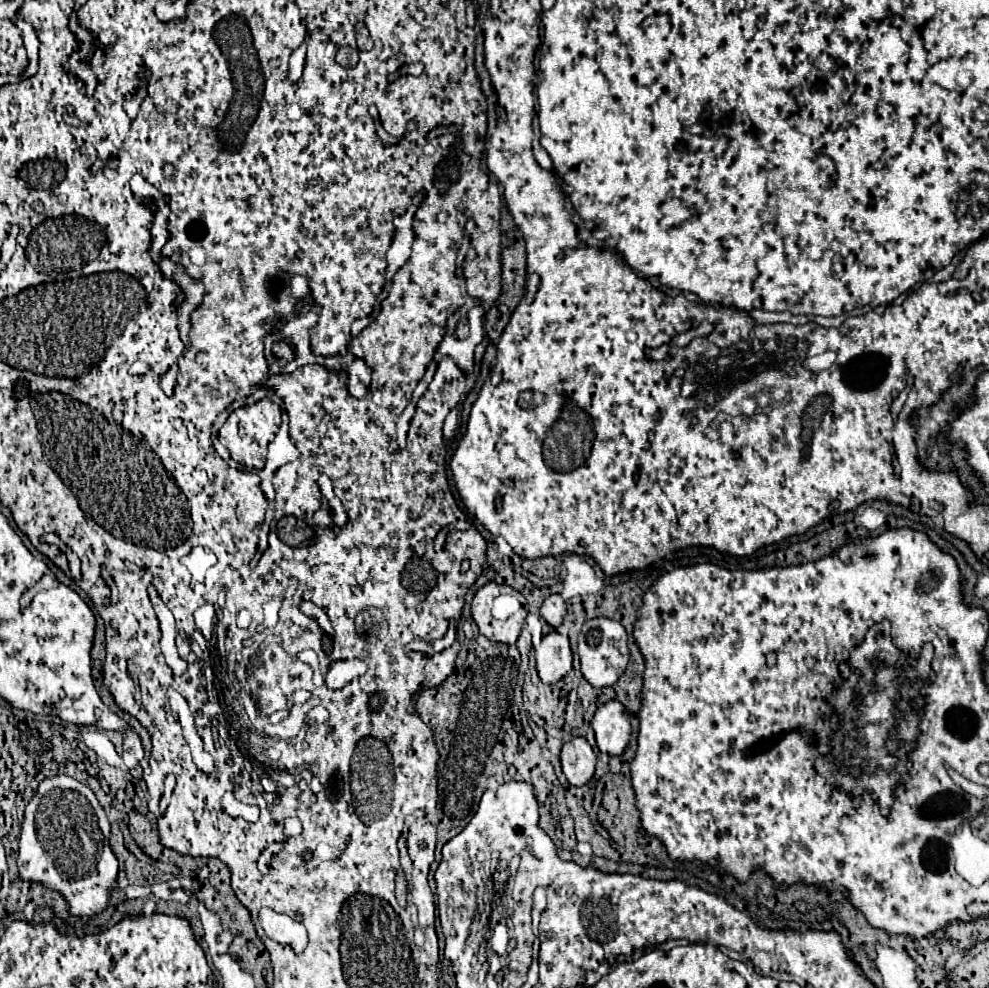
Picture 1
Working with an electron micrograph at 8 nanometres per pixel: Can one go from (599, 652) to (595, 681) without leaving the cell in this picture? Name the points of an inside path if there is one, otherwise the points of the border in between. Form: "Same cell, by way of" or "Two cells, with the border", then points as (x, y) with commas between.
Same cell, by way of (597, 667)

